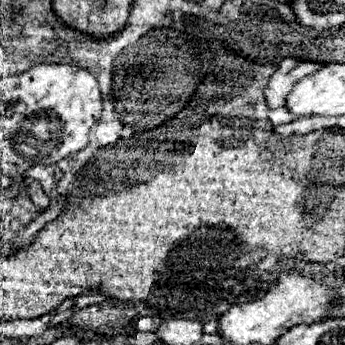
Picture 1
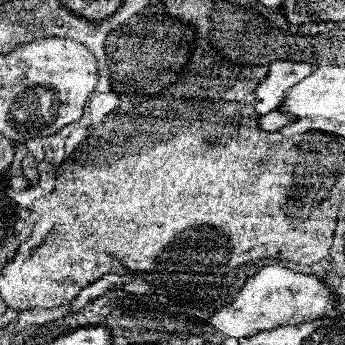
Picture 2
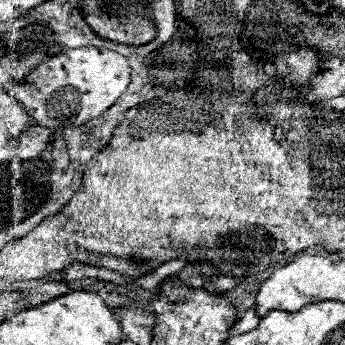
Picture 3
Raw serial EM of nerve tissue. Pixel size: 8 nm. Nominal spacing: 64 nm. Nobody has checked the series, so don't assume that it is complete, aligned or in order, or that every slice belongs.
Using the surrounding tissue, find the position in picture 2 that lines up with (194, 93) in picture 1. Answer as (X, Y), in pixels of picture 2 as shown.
(185, 69)

